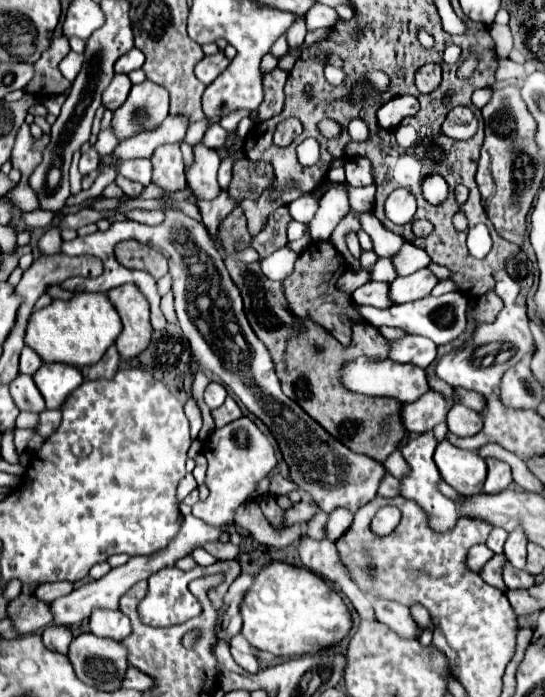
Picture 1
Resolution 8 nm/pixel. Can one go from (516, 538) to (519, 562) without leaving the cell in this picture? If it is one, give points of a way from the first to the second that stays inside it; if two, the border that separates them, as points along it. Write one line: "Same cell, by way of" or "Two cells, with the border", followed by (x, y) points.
Same cell, by way of (518, 561)

